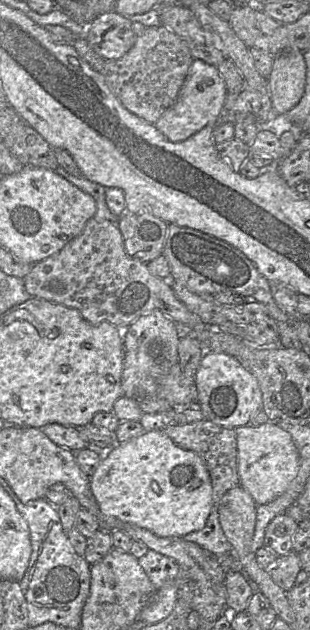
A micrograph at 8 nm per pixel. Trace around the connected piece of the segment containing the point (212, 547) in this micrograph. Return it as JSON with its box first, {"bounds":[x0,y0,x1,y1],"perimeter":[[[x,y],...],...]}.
{"bounds":[183,505,239,561],"perimeter":[[[213,505],[204,528],[185,535],[183,539],[198,544],[216,557],[230,556],[232,559],[239,561],[237,553],[221,528],[218,505]]]}

